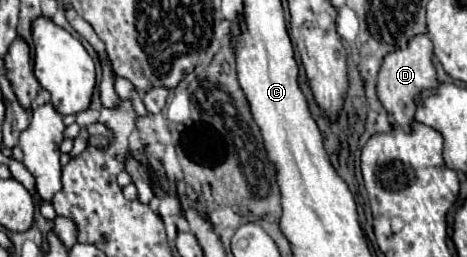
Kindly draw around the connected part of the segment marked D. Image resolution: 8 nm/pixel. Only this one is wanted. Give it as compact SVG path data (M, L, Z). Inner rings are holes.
M415 34L403 50L389 52L379 68L377 74L377 96L385 110L395 118L399 126L405 126L409 130L413 122L413 110L415 110L415 96L419 96L421 90L437 86L437 74L433 66L433 44L427 34Z

